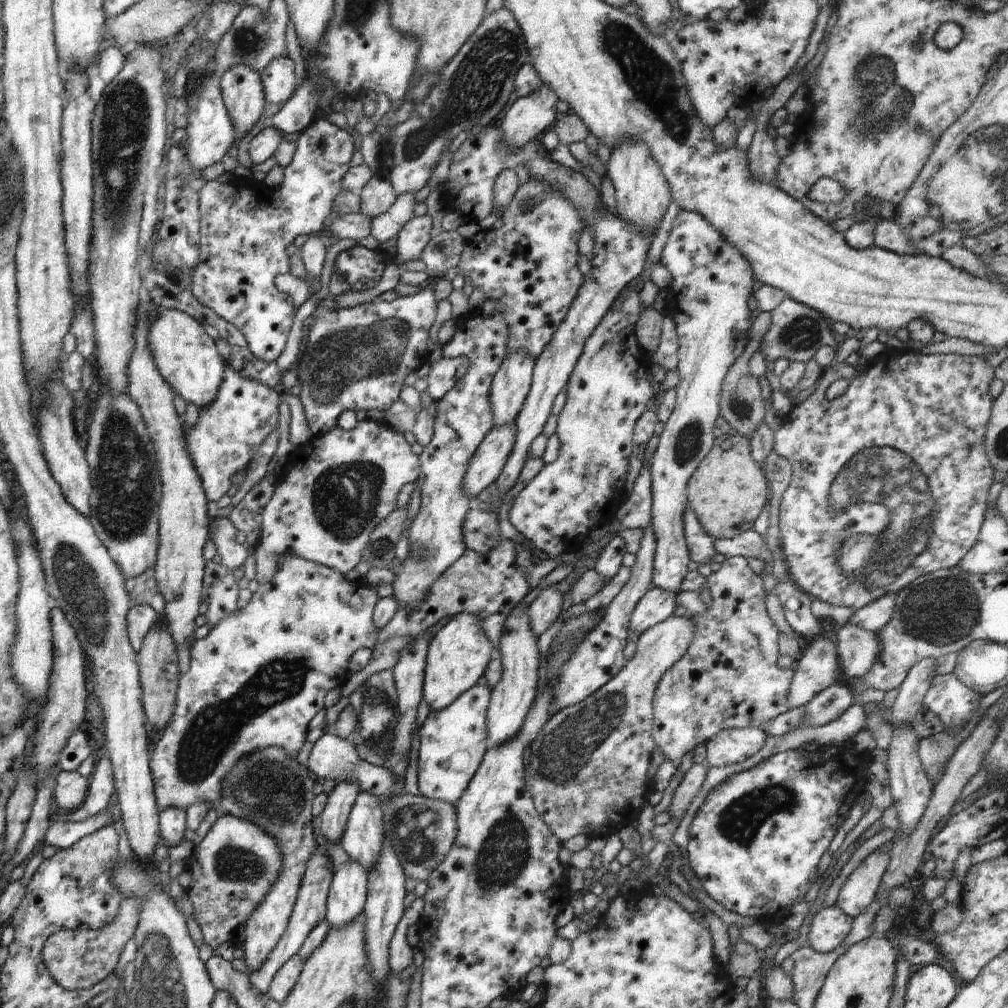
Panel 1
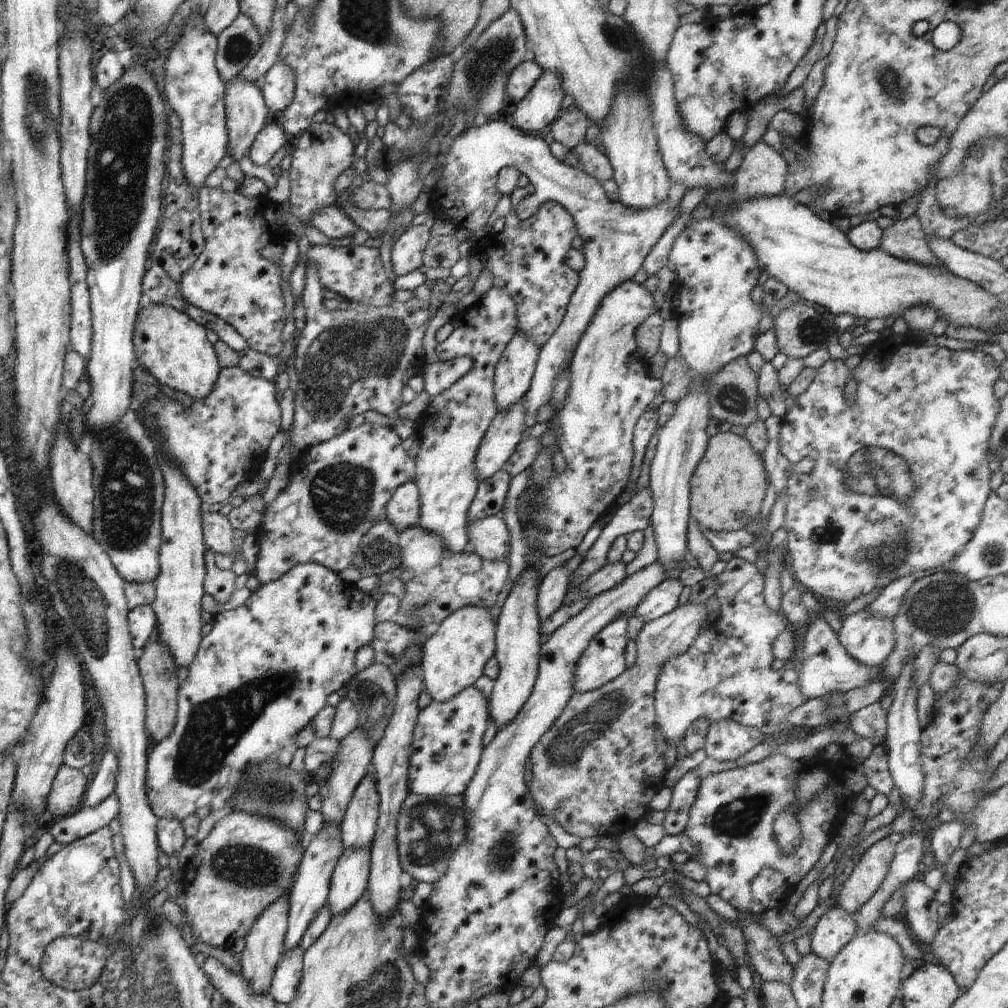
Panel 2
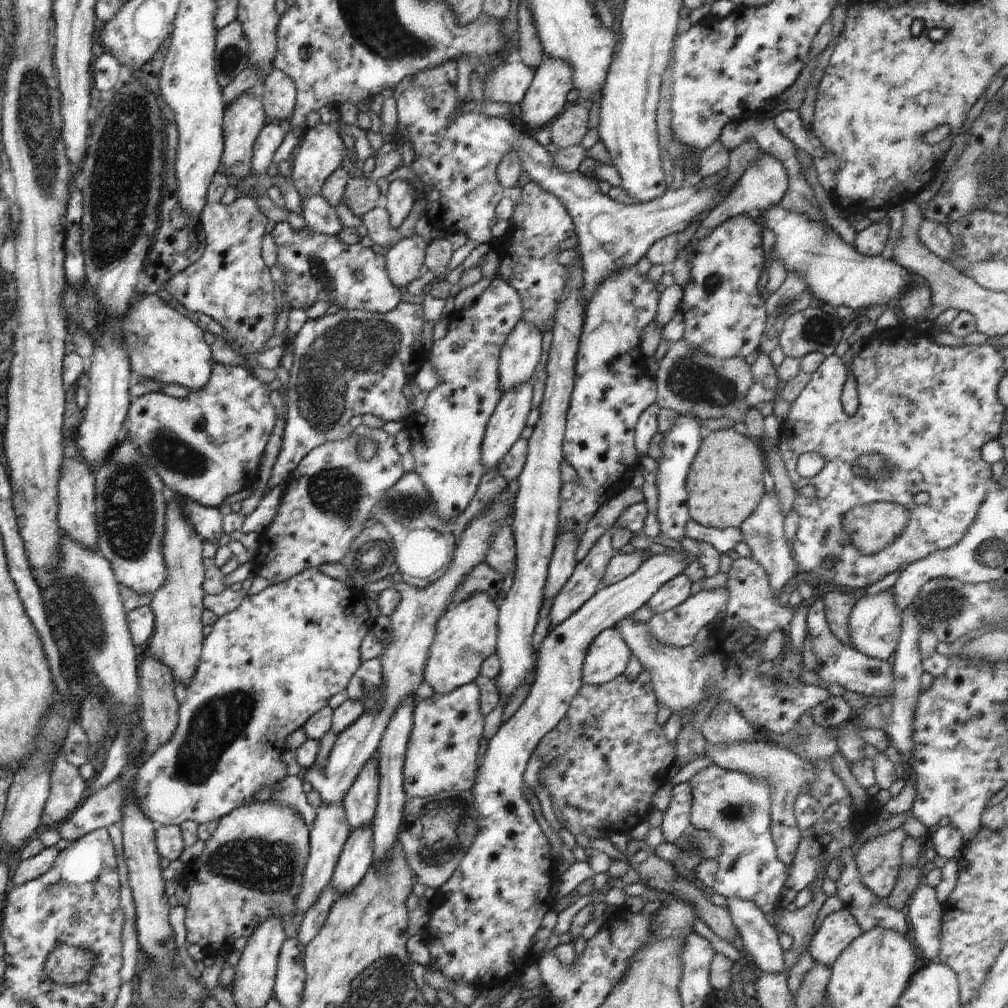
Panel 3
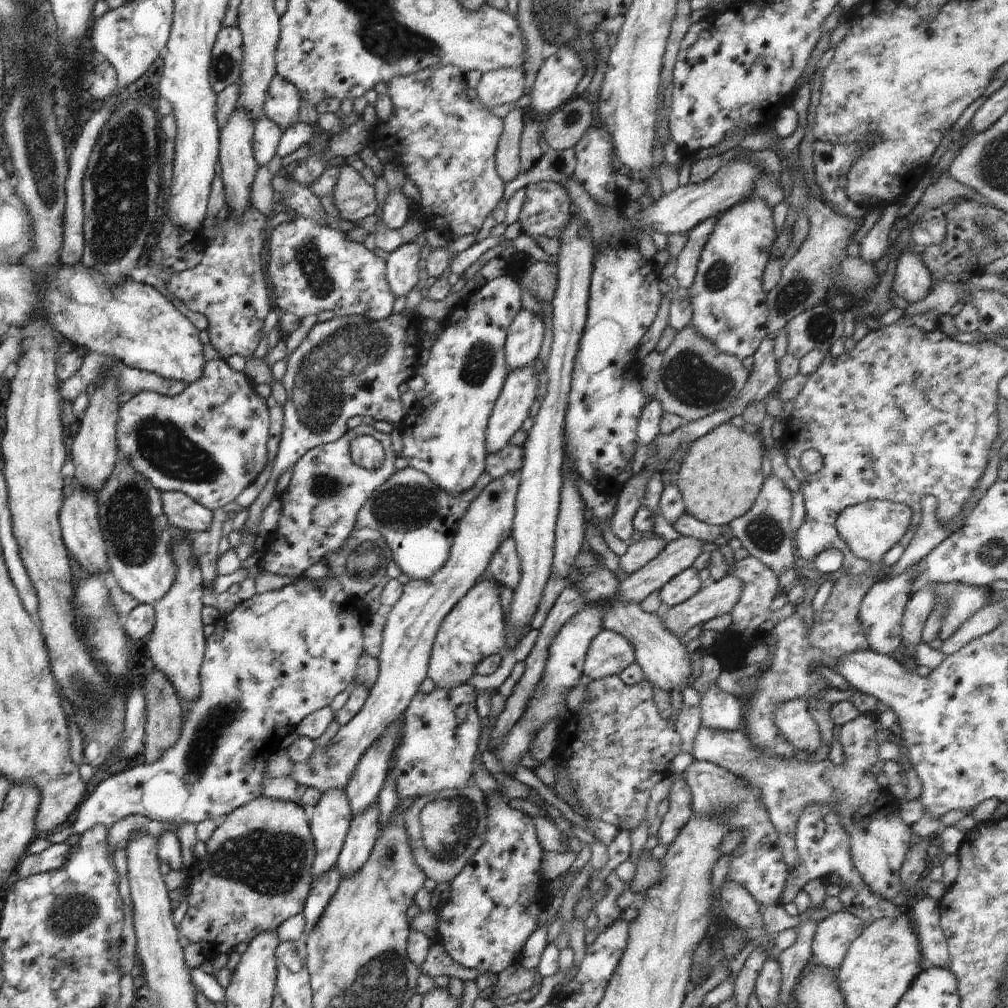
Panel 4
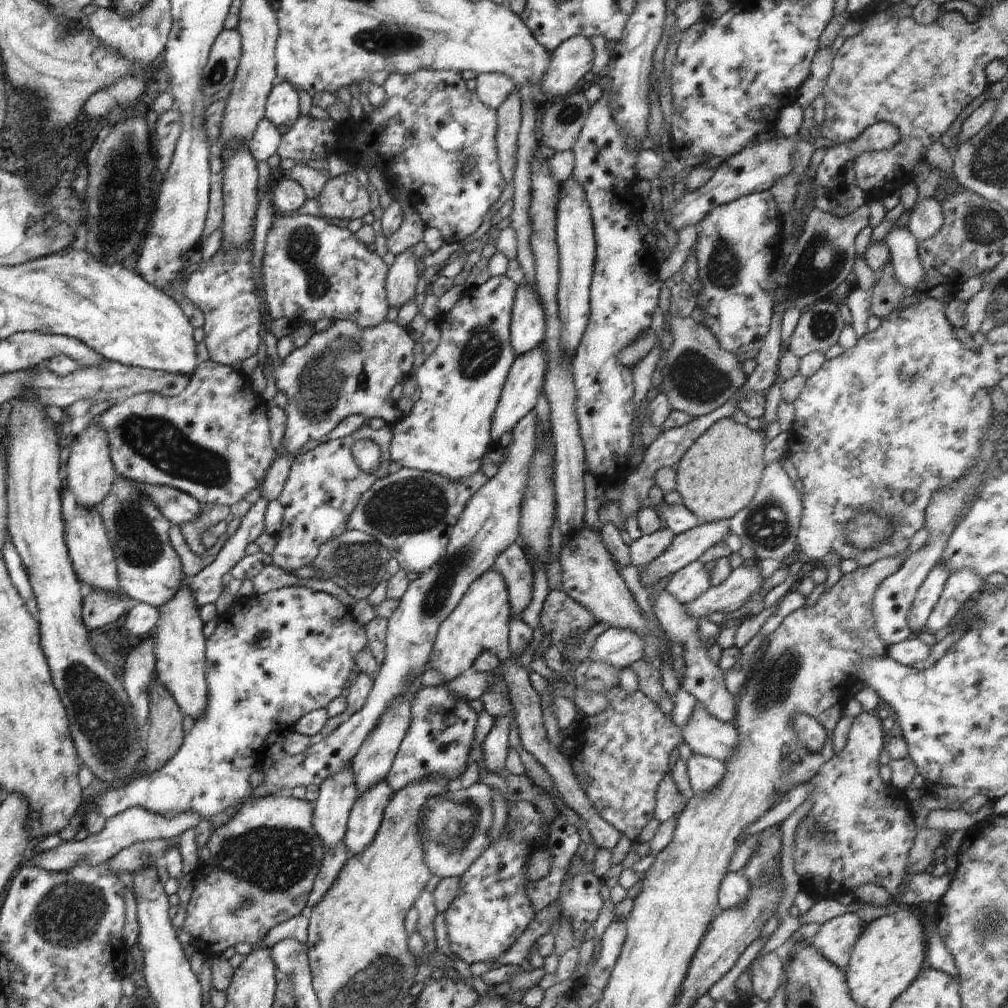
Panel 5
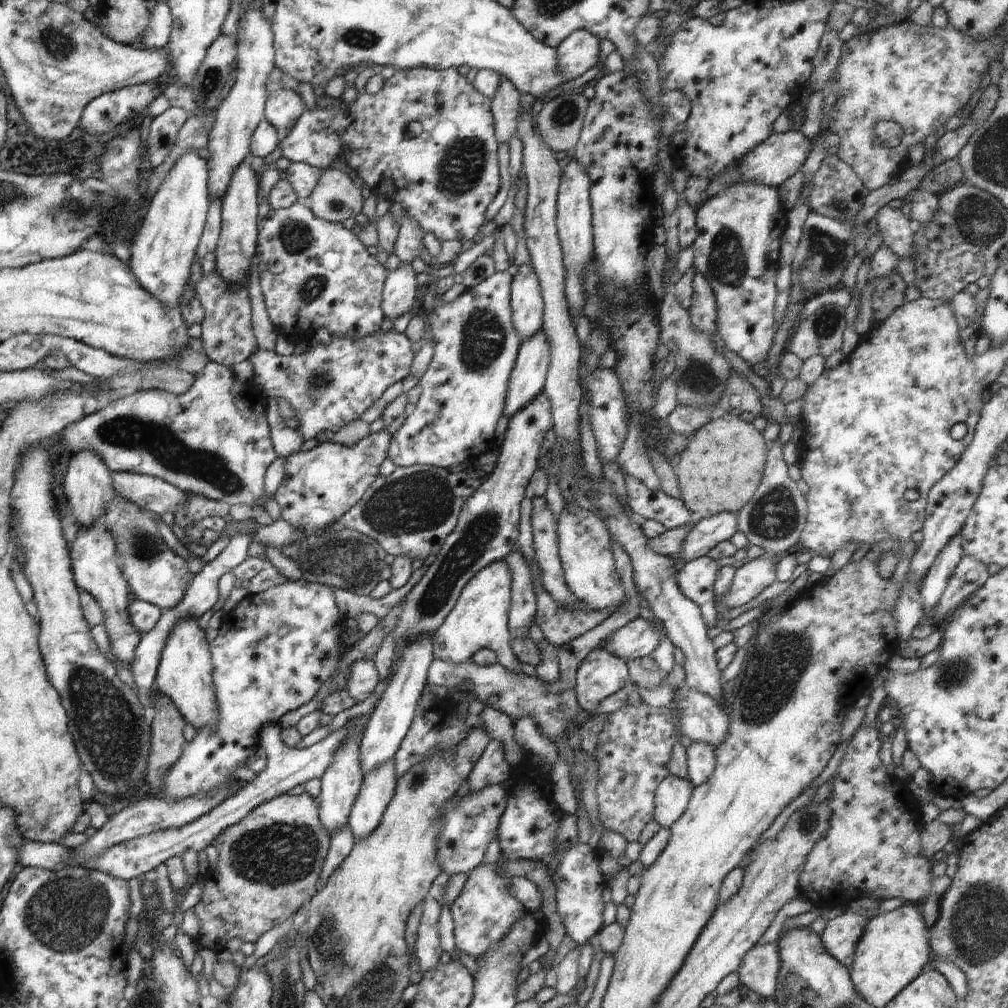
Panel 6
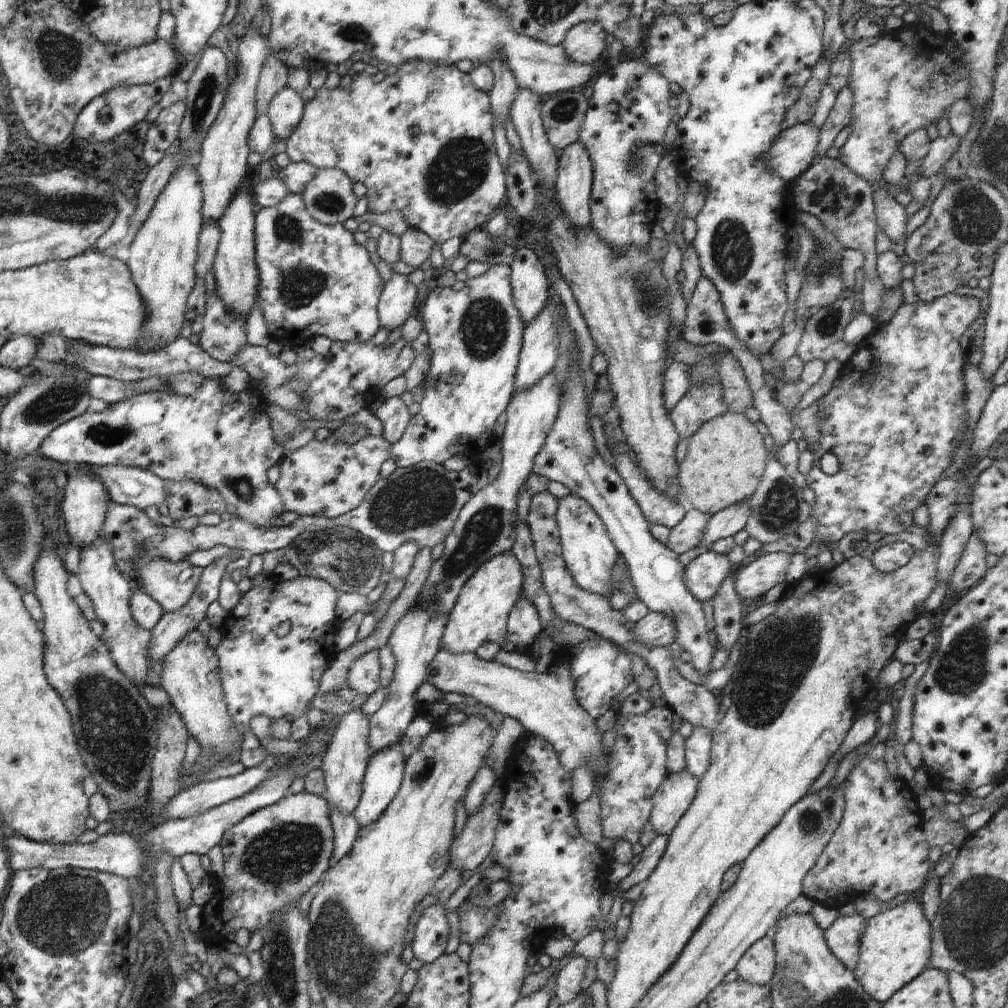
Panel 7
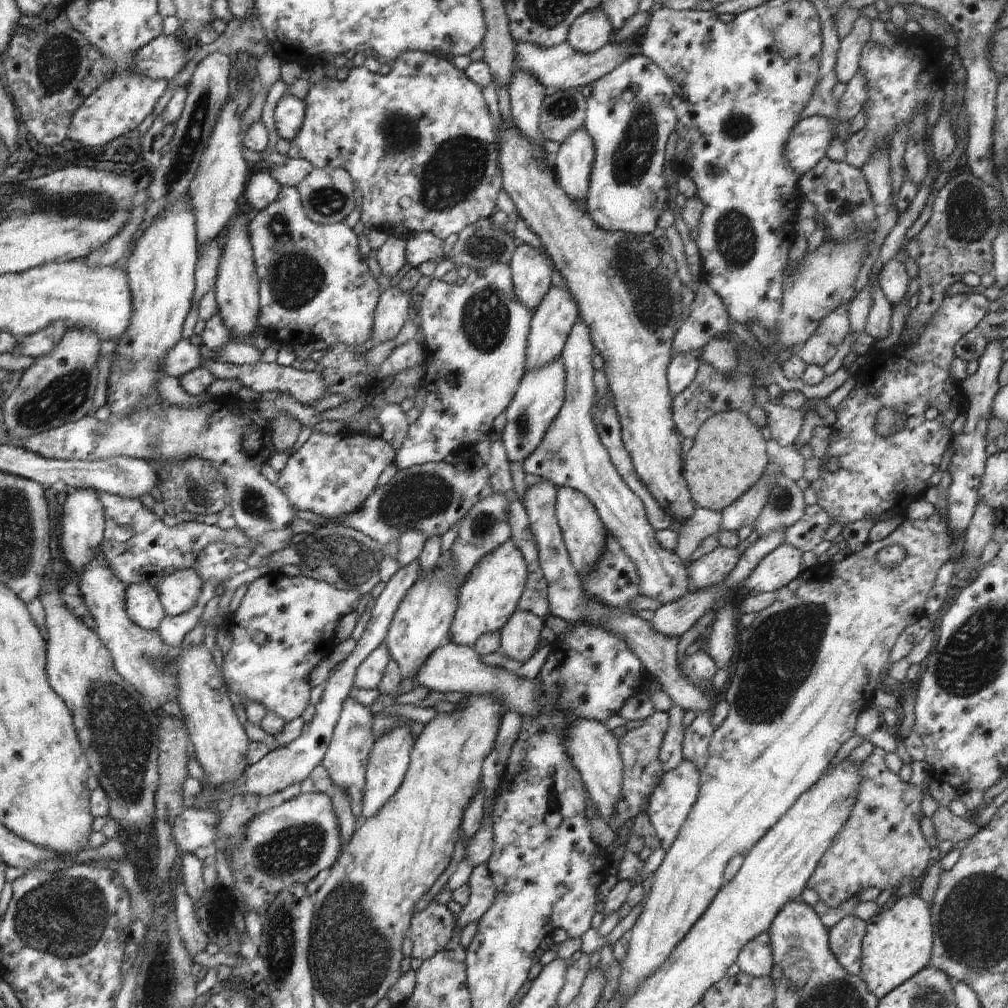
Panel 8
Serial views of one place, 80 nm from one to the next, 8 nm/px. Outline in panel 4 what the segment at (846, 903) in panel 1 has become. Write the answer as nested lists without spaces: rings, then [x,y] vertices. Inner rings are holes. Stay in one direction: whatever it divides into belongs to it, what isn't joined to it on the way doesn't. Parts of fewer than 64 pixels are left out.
[[[860,713],[854,720],[842,725],[840,740],[844,749],[844,762],[838,764],[826,759],[808,764],[764,753],[748,740],[743,730],[718,730],[702,722],[693,740],[691,754],[695,759],[710,761],[728,769],[758,788],[769,819],[777,829],[782,858],[790,870],[801,862],[795,836],[804,808],[817,803],[834,809],[849,837],[850,858],[859,877],[880,898],[891,901],[905,894],[899,874],[914,838],[911,826],[905,824],[898,815],[898,799],[888,789],[881,788],[876,783],[876,775],[872,773],[874,764],[879,760],[880,745],[876,741],[879,729],[876,714]]]

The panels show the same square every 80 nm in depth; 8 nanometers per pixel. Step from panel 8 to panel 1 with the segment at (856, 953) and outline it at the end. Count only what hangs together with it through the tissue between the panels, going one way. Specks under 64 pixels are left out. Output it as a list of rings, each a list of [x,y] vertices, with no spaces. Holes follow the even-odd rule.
[[[836,905],[816,912],[809,927],[810,946],[819,953],[836,950],[848,936],[853,918]]]

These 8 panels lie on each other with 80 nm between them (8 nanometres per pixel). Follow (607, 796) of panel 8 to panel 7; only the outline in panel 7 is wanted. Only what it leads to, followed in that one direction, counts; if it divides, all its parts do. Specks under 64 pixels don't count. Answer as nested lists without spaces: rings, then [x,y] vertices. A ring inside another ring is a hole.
[[[577,646],[568,648],[569,656],[559,662],[553,673],[519,671],[500,663],[485,661],[474,652],[453,653],[442,647],[428,666],[427,680],[440,692],[457,692],[472,696],[478,703],[497,711],[503,717],[512,717],[523,724],[526,731],[548,741],[559,754],[566,770],[590,766],[595,786],[601,788],[609,772],[609,752],[602,745],[603,732],[578,704],[574,696],[574,683],[569,660]]]

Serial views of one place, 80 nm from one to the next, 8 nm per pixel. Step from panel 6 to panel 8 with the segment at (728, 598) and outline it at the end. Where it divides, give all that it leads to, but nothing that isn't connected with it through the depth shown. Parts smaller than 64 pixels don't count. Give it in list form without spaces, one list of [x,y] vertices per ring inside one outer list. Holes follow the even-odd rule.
[[[788,543],[770,551],[746,579],[750,593],[774,593],[792,582],[803,570],[803,552]]]

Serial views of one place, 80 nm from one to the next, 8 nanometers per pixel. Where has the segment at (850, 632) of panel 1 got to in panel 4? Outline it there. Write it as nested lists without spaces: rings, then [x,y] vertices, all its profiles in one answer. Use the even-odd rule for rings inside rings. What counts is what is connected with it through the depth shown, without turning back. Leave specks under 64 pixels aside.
[[[915,563],[900,574],[892,577],[884,576],[874,583],[864,595],[859,608],[859,617],[861,618],[862,628],[865,630],[870,650],[881,655],[892,656],[893,652],[902,646],[902,615],[913,595],[912,583],[917,580],[922,572],[923,568],[918,563]]]

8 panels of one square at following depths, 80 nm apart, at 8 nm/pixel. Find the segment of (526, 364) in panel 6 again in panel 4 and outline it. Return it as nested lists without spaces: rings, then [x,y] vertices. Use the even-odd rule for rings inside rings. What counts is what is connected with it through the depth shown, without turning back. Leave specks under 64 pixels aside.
[[[534,364],[521,369],[511,370],[506,377],[501,393],[495,402],[492,414],[487,424],[486,450],[488,453],[498,452],[508,446],[508,441],[528,418],[530,408],[536,398],[536,388],[540,382],[539,373],[534,369]]]

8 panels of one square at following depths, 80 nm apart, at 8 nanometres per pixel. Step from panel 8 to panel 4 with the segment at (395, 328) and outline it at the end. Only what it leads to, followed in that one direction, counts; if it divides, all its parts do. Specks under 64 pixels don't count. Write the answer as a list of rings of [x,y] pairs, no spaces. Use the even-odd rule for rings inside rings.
[[[410,243],[391,252],[386,260],[386,282],[396,298],[406,297],[412,288],[422,284],[424,274],[418,267],[421,249],[418,243]]]

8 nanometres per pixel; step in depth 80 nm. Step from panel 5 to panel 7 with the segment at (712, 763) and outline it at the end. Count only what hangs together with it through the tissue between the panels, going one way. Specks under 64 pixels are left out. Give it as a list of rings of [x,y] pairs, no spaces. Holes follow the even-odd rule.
[[[694,727],[692,734],[685,738],[685,761],[688,769],[698,780],[706,772],[711,757],[712,739],[711,732],[704,727]]]

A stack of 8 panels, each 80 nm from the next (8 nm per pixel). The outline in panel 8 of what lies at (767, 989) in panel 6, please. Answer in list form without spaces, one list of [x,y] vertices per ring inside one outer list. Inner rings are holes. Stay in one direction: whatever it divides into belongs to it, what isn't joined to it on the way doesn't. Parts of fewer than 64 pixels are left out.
[[[767,931],[751,938],[738,953],[739,970],[751,977],[770,977],[773,961],[771,938]]]

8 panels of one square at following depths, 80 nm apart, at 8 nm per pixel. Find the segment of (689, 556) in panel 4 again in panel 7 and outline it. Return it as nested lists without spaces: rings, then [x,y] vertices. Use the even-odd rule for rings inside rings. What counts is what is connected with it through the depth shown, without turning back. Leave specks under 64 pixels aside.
[[[751,498],[737,502],[719,510],[711,516],[706,525],[701,541],[696,547],[706,547],[710,550],[711,544],[717,540],[733,537],[744,529],[751,513]]]

